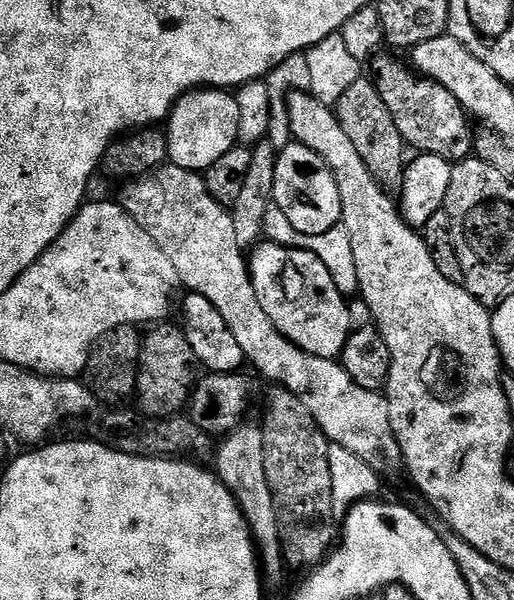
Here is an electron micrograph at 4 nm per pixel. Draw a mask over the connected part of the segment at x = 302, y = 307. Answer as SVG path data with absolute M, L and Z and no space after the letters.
M263 240L250 251L249 269L255 295L261 308L265 308L265 316L269 316L269 320L275 322L275 326L290 342L313 356L338 359L342 355L347 336L353 329L347 311L348 299L337 288L337 284L333 284L329 268L321 264L316 254L310 254L308 250L297 250L293 246L278 246L276 242Z

